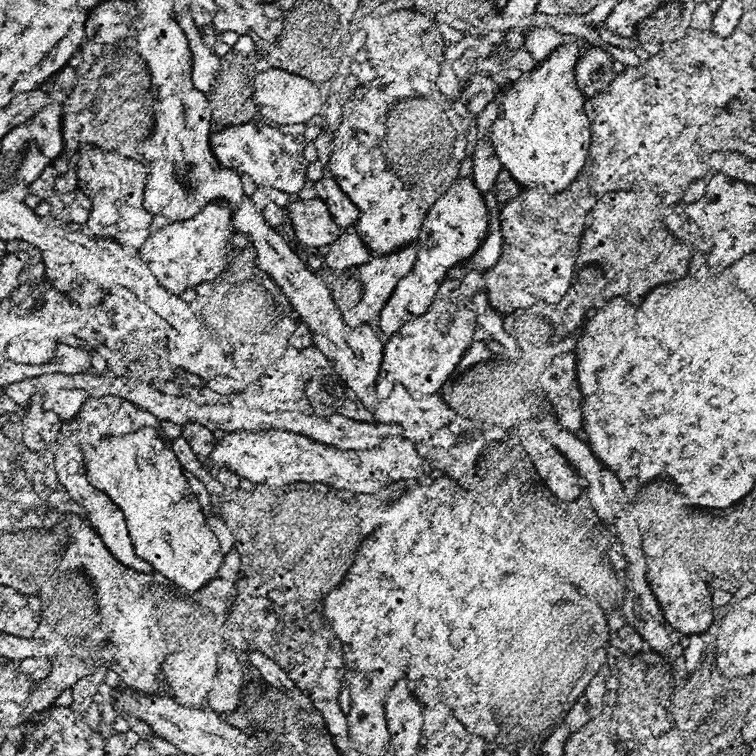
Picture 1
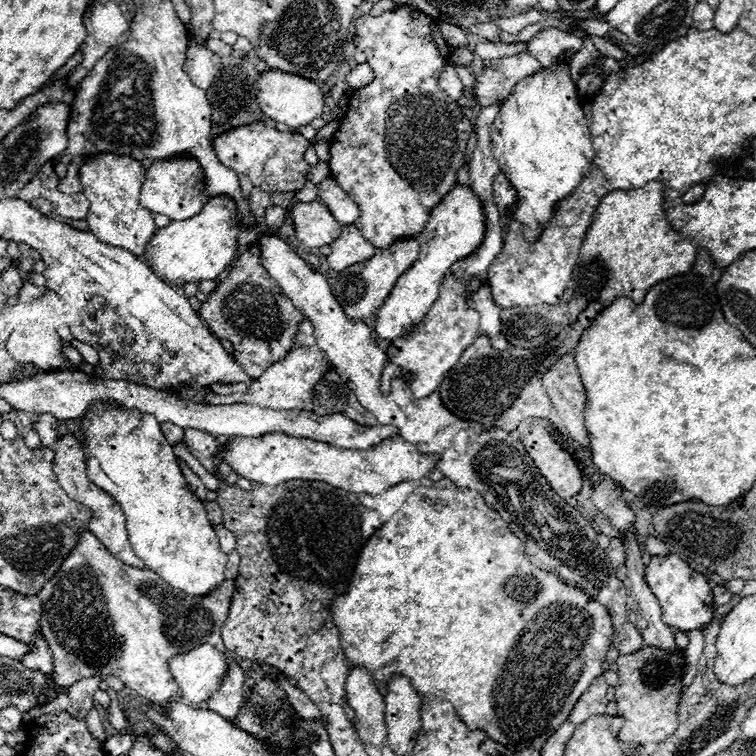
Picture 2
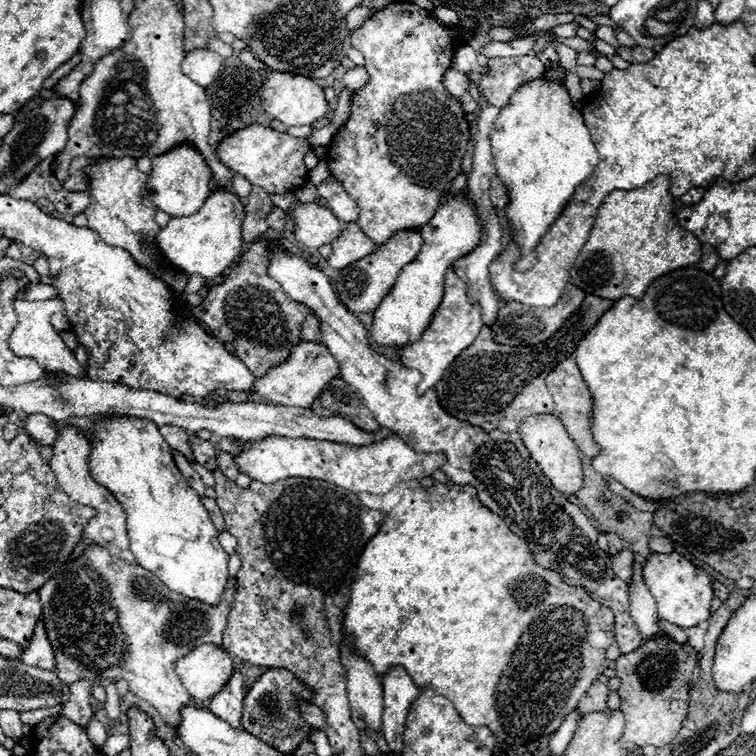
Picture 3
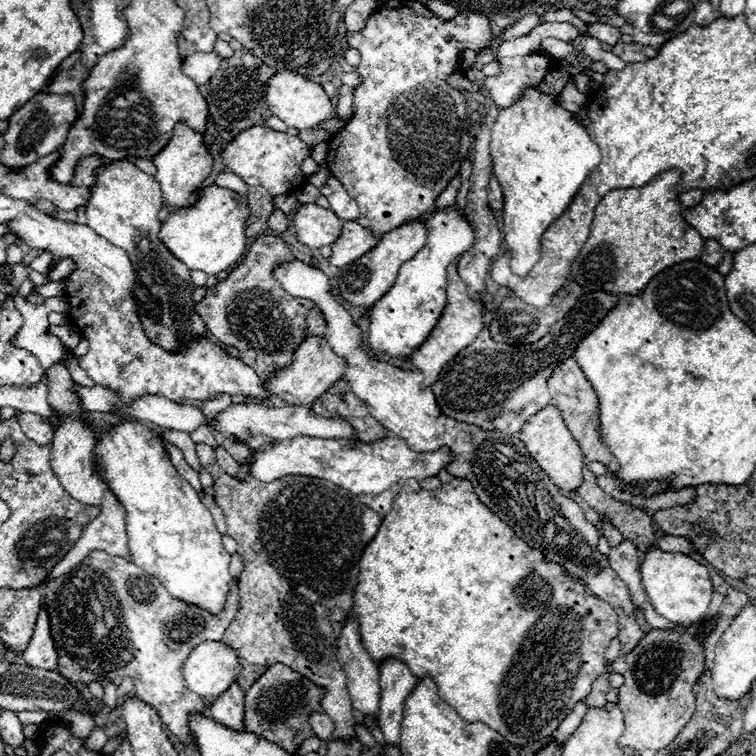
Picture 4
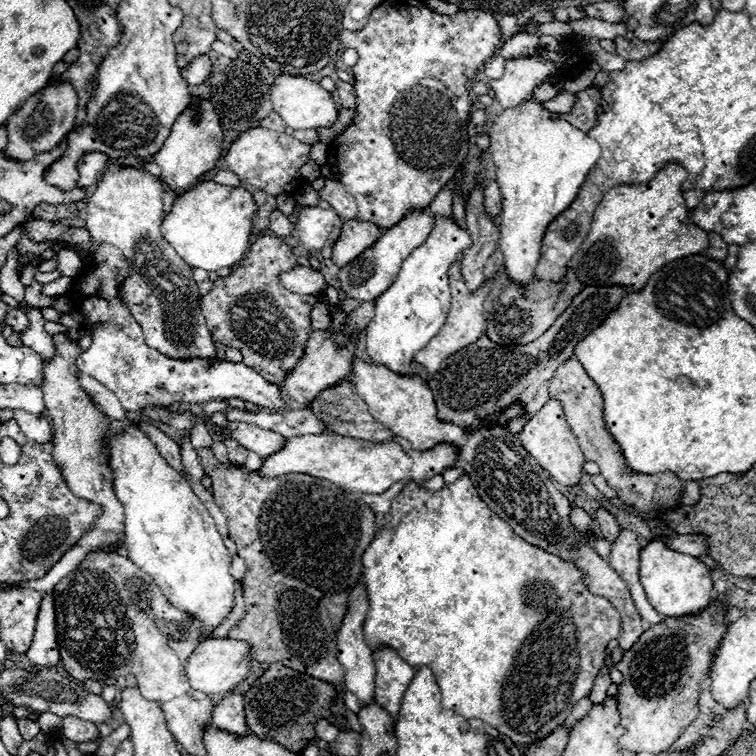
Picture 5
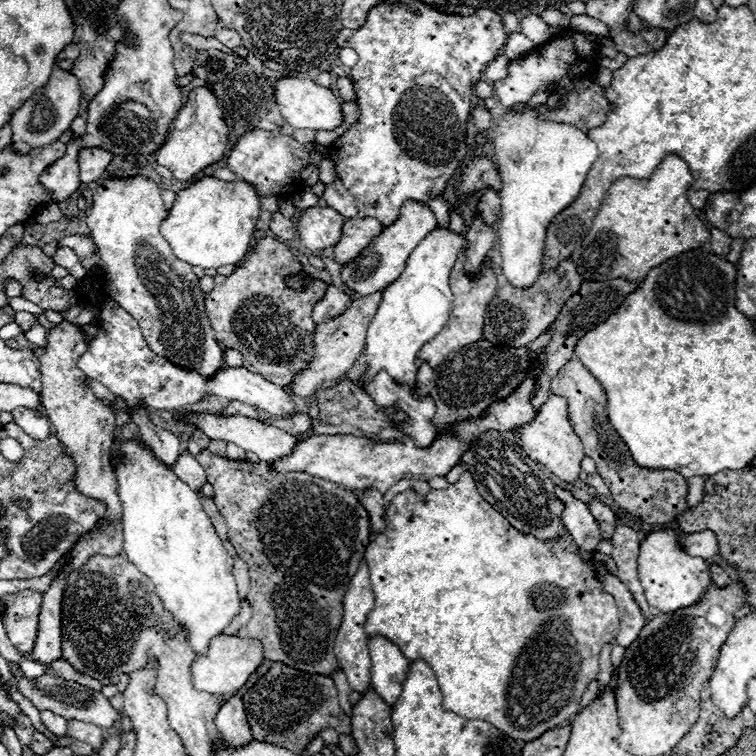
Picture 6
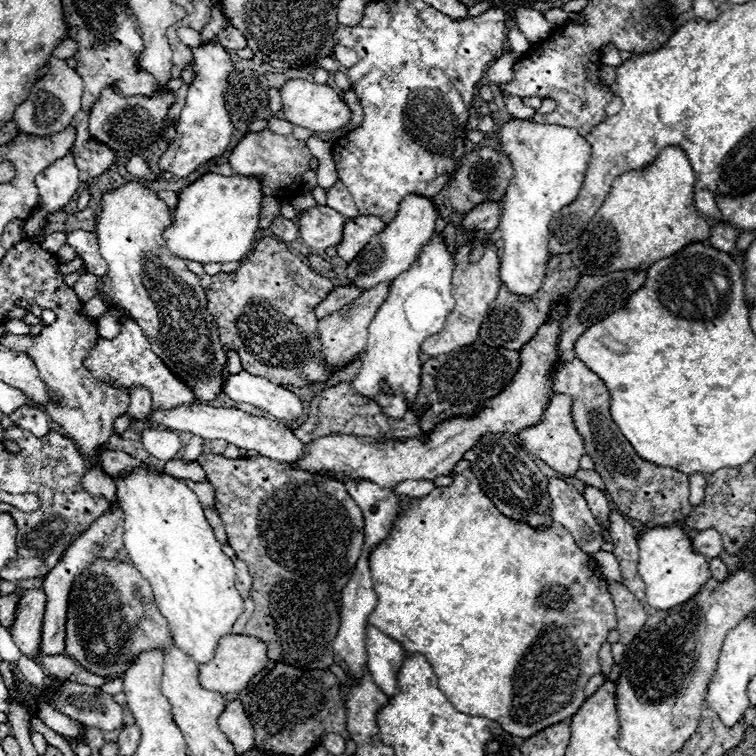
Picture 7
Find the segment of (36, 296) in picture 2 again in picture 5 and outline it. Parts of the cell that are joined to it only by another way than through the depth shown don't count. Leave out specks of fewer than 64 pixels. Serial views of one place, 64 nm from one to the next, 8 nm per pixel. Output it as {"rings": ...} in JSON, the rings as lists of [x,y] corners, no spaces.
{"rings":[[[62,276],[62,278],[46,284],[44,286],[44,292],[46,292],[46,296],[56,296],[56,294],[62,294],[62,292],[70,290],[72,288],[70,284],[72,284],[72,278],[70,276]]]}

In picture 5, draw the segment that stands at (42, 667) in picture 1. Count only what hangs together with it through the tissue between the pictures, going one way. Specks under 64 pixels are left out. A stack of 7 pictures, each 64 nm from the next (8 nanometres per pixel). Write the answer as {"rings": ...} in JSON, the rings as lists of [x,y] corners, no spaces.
{"rings":[[[48,592],[42,598],[40,612],[38,612],[38,624],[34,632],[34,642],[26,652],[26,658],[34,666],[54,668],[60,664],[60,652],[56,642],[56,614],[54,614],[54,594]]]}

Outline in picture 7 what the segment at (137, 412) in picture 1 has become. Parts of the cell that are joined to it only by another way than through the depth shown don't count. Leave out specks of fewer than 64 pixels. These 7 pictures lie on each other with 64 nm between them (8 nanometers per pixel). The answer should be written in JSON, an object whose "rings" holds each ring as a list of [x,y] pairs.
{"rings":[[[138,468],[130,476],[122,476],[118,480],[116,496],[120,500],[120,508],[124,512],[124,550],[130,556],[132,564],[138,572],[150,582],[156,606],[160,614],[168,620],[168,628],[172,632],[174,644],[186,654],[192,656],[196,664],[206,664],[212,660],[218,640],[230,634],[234,622],[244,612],[244,600],[234,586],[234,564],[222,552],[212,528],[204,518],[204,510],[196,498],[196,494],[174,476],[168,476],[160,470],[144,470]]]}

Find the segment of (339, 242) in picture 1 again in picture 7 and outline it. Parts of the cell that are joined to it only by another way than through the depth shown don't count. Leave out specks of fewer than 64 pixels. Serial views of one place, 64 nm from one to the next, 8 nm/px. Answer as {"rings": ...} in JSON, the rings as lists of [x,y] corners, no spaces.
{"rings":[[[356,216],[352,220],[346,220],[342,242],[336,246],[338,256],[350,262],[370,242],[374,234],[382,232],[382,228],[384,228],[384,220],[376,216]]]}

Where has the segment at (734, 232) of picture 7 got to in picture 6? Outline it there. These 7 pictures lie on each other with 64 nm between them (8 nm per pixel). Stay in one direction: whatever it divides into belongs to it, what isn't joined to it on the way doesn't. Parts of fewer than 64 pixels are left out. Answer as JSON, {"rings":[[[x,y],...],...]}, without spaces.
{"rings":[[[710,228],[710,242],[708,242],[710,252],[726,256],[730,252],[730,242],[732,242],[732,238],[726,232],[722,232],[718,228]]]}

